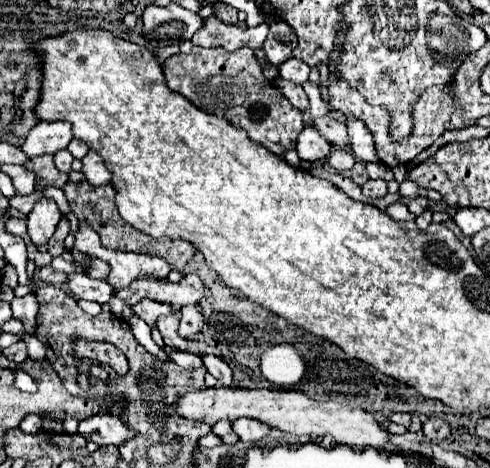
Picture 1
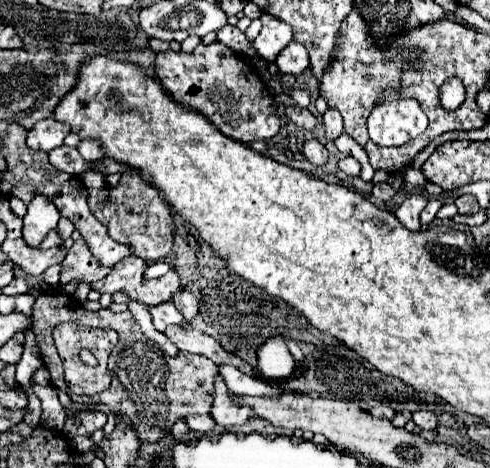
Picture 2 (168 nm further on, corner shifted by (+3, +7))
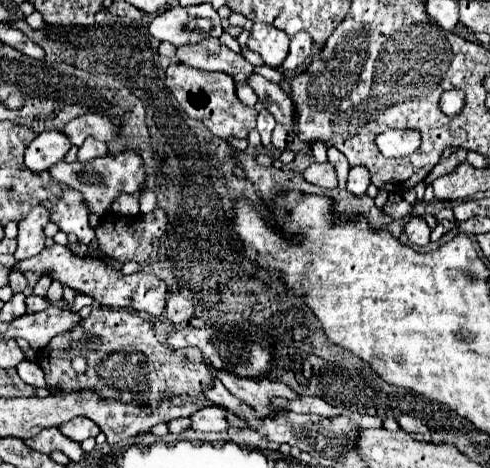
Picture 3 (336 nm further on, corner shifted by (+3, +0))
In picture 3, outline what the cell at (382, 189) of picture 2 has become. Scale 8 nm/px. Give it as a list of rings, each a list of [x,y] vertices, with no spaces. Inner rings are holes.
[[[387,201],[387,205],[385,205],[383,211],[387,215],[391,215],[393,219],[403,219],[403,217],[409,217],[411,215],[411,205],[407,201],[399,201],[399,203]]]

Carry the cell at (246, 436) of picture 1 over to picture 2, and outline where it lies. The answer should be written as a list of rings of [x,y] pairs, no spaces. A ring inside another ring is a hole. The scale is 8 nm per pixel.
[[[221,374],[215,376],[215,402],[211,408],[211,416],[217,424],[231,428],[231,426],[241,426],[251,418],[251,408],[249,406],[237,406],[229,400],[229,390],[223,384]]]

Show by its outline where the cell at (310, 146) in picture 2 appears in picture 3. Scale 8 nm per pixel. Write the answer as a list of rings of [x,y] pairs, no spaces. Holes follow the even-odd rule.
[[[311,163],[305,169],[303,179],[307,183],[319,185],[323,189],[337,189],[337,175],[335,175],[335,169],[331,163]]]

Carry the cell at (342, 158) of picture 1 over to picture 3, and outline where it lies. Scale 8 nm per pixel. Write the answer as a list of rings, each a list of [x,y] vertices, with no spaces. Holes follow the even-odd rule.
[[[351,167],[347,179],[347,191],[353,195],[363,195],[369,187],[369,171],[365,167]]]

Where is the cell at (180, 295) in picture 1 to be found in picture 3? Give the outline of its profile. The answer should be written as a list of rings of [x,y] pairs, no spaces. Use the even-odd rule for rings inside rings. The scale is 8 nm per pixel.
[[[53,245],[45,247],[39,255],[33,259],[25,259],[19,263],[21,271],[33,271],[37,275],[43,275],[45,271],[51,271],[51,279],[69,285],[75,291],[81,291],[89,297],[93,297],[99,305],[105,307],[117,307],[117,309],[135,309],[135,311],[145,311],[149,315],[161,315],[165,311],[165,299],[167,299],[167,287],[161,279],[155,275],[137,271],[131,275],[123,275],[119,269],[107,265],[103,259],[95,257],[79,257],[69,251],[65,245]]]

